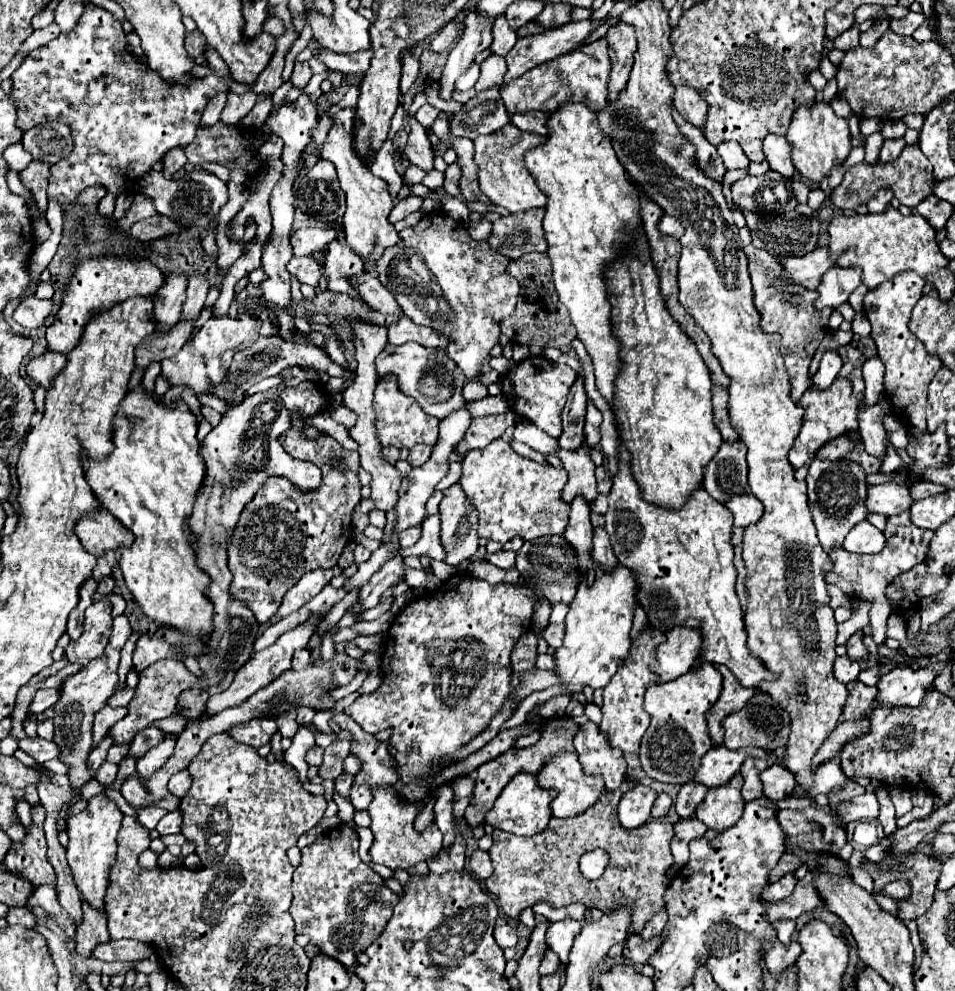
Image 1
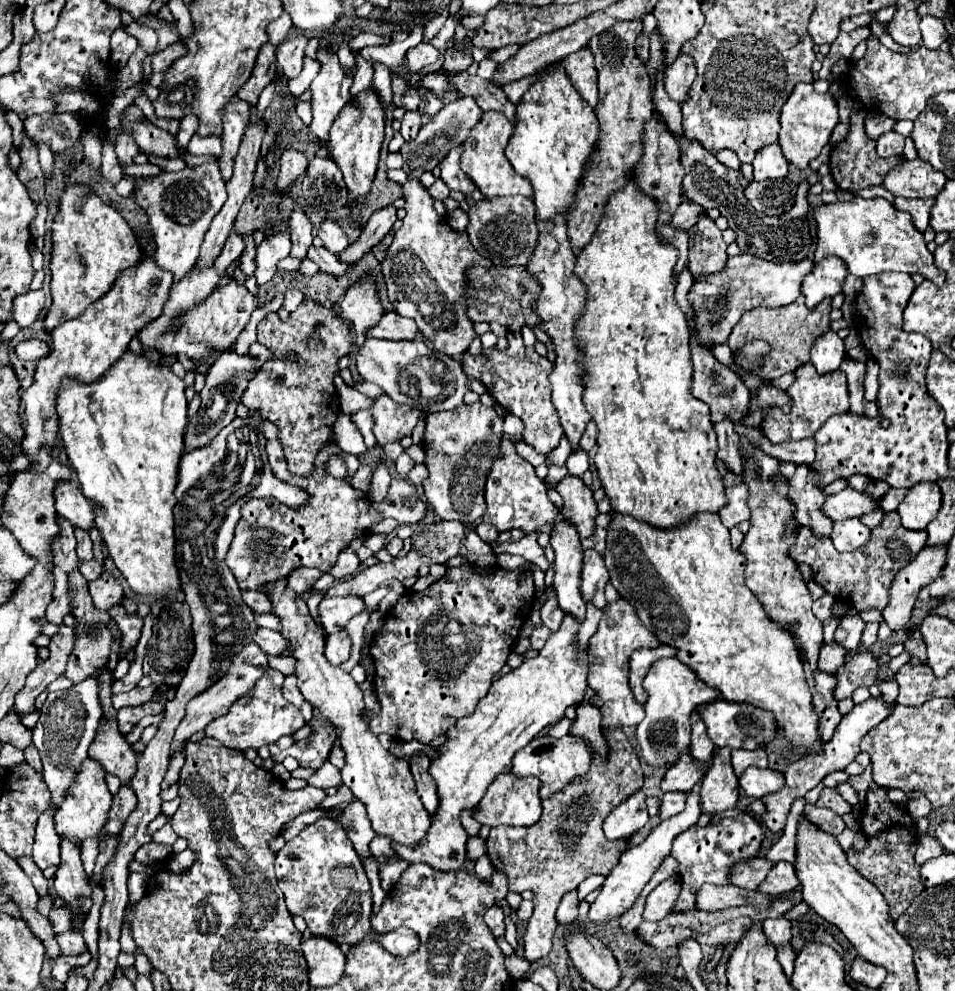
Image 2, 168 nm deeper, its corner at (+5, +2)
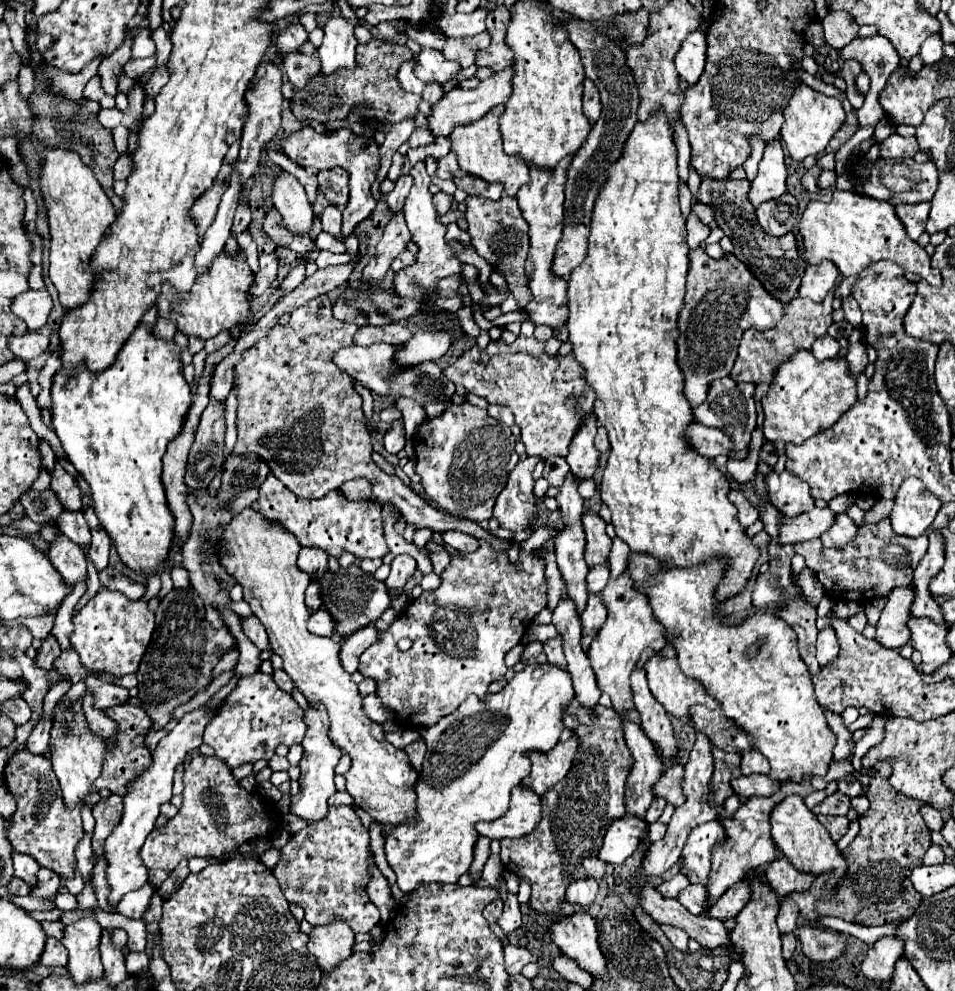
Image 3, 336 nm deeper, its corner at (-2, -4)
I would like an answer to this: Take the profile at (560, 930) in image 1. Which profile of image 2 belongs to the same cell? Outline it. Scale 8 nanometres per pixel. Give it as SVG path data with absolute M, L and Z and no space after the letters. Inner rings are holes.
M570 891L562 897L560 907L556 911L556 921L562 927L572 927L578 921L578 897L576 891Z

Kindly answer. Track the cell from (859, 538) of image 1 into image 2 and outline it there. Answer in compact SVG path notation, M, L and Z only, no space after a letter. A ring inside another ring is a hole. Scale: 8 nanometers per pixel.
M846 519L834 523L834 531L830 537L834 541L834 547L844 553L866 545L866 541L870 539L870 529L860 519Z

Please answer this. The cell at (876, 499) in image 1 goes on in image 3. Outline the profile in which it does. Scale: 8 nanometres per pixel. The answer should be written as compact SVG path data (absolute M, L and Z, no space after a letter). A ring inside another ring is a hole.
M813 507L813 511L805 511L805 515L797 517L781 517L781 529L779 529L779 545L789 543L801 543L819 537L833 525L835 513L827 509Z

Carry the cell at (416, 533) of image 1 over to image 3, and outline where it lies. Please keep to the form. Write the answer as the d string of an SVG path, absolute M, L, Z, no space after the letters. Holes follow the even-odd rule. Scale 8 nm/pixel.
M397 555L395 561L391 563L391 573L385 579L385 585L389 589L403 589L413 571L415 571L415 559L409 555Z

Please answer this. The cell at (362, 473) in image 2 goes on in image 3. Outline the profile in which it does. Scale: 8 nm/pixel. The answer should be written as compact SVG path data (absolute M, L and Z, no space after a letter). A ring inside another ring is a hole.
M353 479L347 481L341 485L341 493L347 497L347 499L373 499L371 495L371 485L368 481Z

